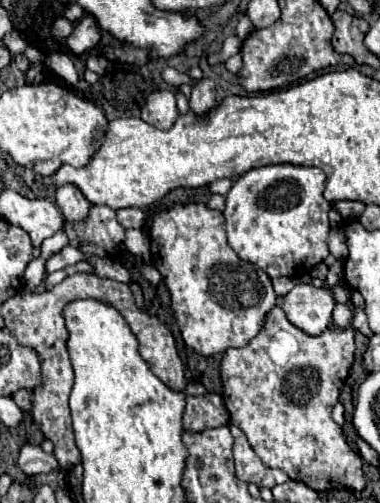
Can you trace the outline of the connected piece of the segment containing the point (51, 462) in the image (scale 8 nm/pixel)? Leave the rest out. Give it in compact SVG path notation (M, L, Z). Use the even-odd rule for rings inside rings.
M26 443L26 445L20 449L18 467L20 467L26 475L38 475L38 473L48 473L48 471L56 469L56 467L58 467L58 461L56 461L54 455L44 453L40 445L30 445L30 443Z

